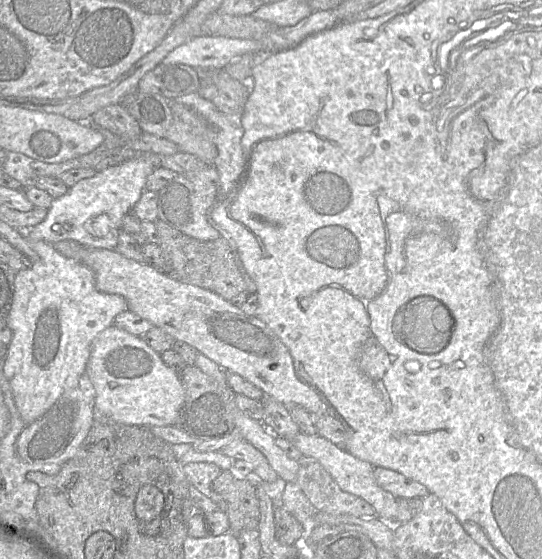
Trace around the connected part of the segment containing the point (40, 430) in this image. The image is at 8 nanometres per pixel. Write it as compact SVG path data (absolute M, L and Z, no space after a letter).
M85 372L78 387L63 393L43 416L24 427L16 441L17 455L28 463L57 465L74 457L94 421L95 397L95 388Z

